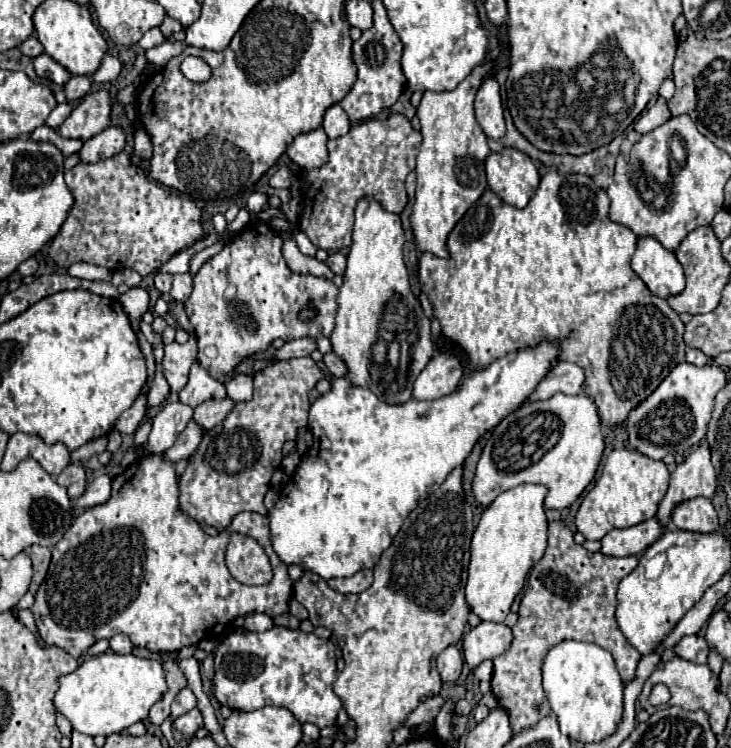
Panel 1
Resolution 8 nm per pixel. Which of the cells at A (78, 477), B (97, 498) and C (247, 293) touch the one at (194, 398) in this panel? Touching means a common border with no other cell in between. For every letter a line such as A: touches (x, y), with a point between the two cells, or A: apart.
A: apart
B: apart
C: touches (209, 373)

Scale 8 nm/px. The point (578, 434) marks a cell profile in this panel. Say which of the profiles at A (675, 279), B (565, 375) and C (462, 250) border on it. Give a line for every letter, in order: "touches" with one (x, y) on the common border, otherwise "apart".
A: apart
B: touches (553, 395)
C: touches (595, 407)

